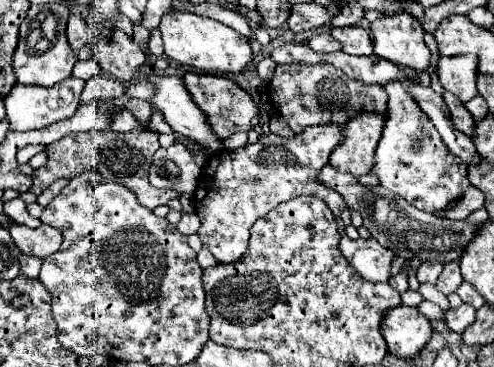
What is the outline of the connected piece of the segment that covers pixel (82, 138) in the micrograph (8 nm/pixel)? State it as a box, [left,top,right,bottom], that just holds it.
[32,128,178,210]

